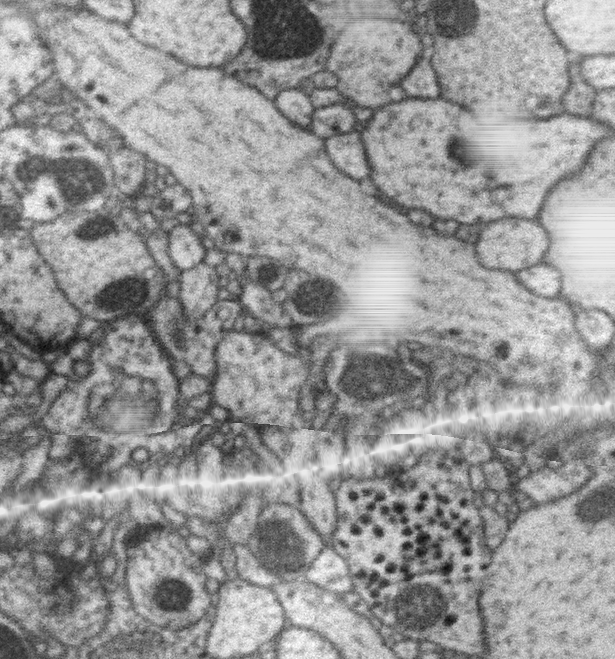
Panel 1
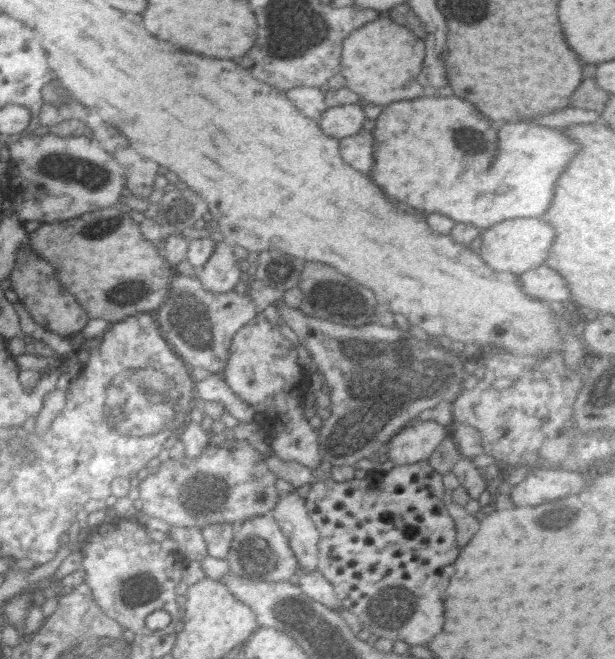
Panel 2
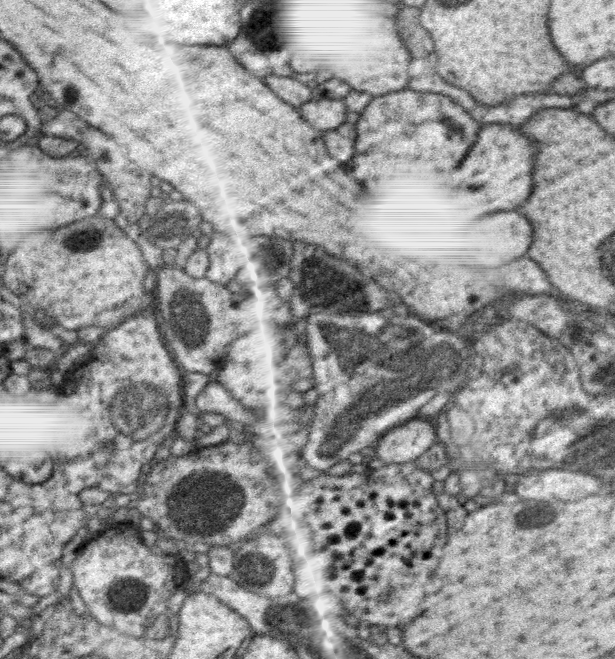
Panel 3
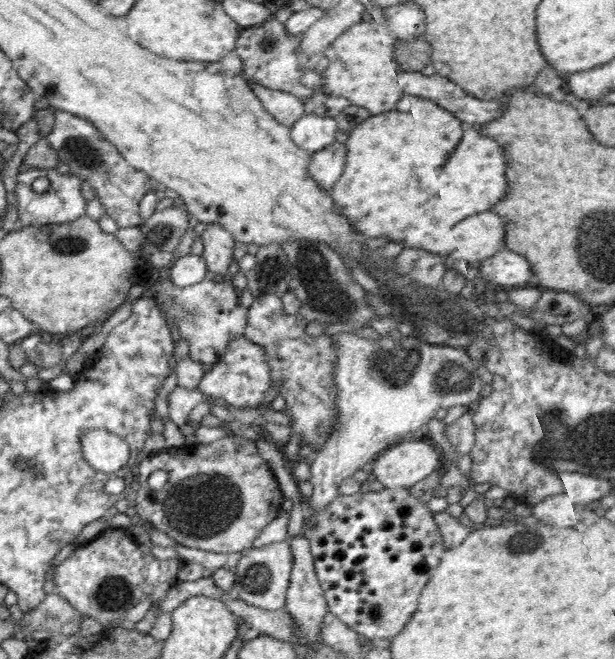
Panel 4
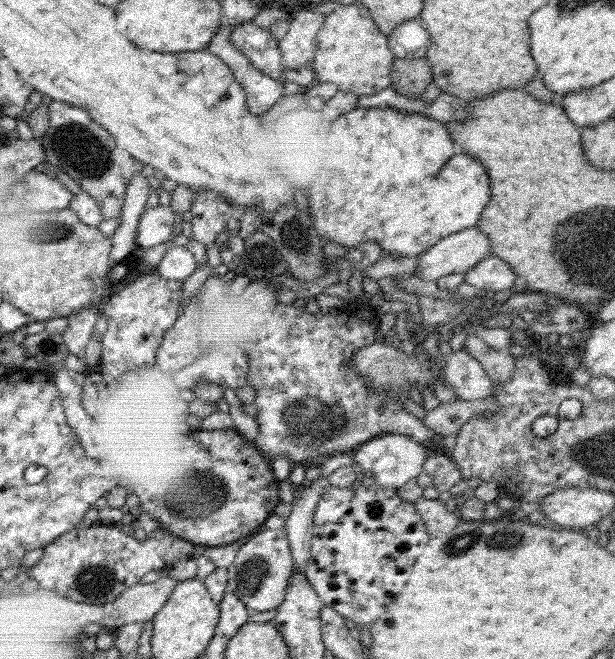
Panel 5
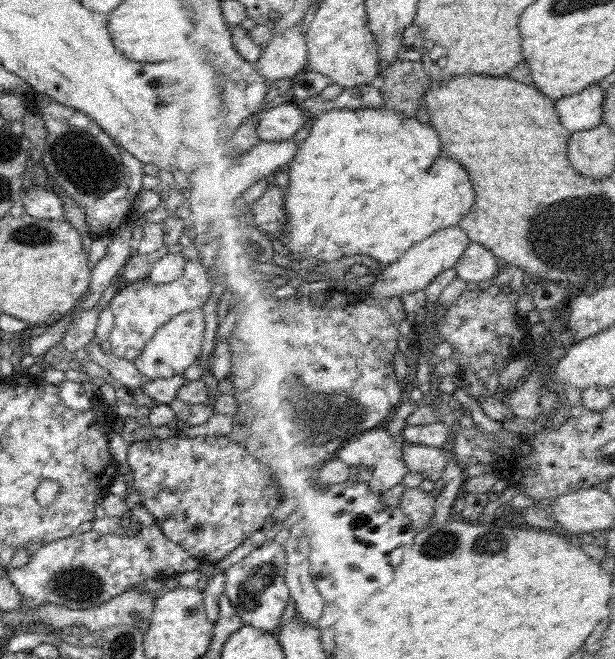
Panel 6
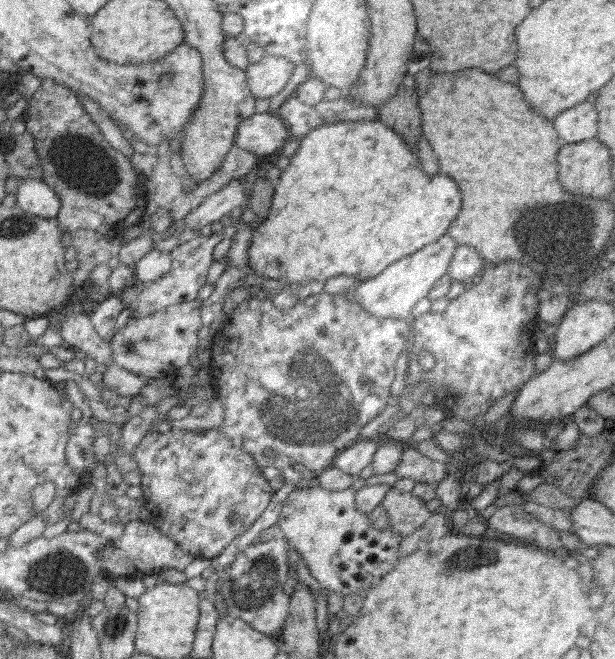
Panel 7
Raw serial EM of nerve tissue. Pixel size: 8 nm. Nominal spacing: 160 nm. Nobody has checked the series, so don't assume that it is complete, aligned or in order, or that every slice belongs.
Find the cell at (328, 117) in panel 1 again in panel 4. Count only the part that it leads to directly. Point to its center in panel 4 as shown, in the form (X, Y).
(312, 133)

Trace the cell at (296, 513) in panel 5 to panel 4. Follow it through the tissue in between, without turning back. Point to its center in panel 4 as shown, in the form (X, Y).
(386, 389)

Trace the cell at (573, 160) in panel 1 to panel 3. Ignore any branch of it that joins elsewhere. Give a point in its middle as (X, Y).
(403, 137)

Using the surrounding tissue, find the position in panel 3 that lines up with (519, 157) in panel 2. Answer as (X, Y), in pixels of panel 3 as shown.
(516, 149)

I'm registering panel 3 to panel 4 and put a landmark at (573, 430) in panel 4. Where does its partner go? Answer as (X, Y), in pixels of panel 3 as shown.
(574, 432)

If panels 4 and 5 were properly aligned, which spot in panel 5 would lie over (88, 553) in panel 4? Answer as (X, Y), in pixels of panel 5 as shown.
(84, 543)

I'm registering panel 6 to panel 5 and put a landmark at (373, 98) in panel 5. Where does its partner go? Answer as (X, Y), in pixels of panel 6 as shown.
(371, 92)

